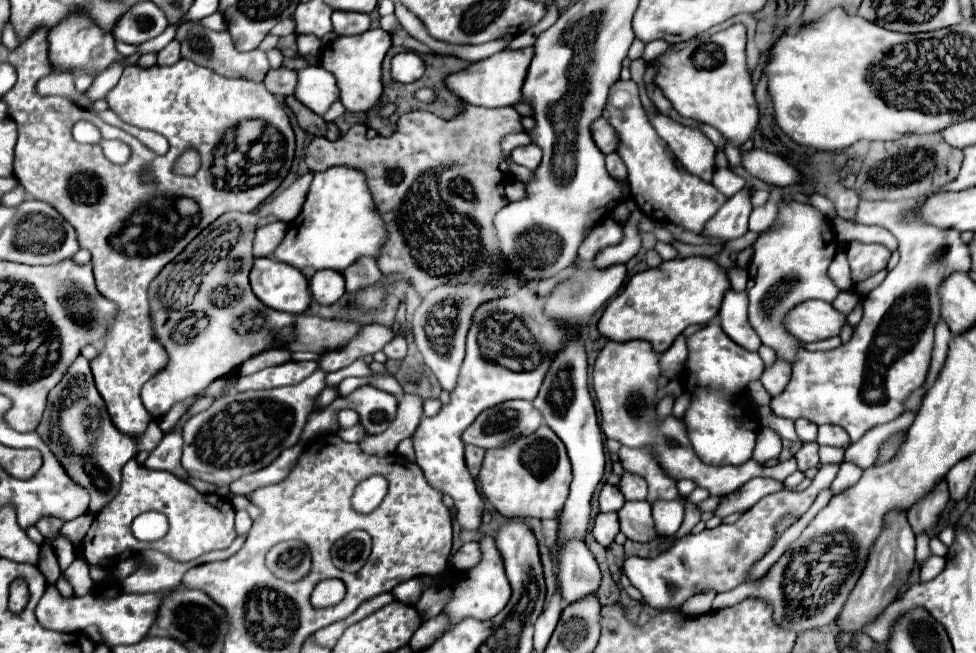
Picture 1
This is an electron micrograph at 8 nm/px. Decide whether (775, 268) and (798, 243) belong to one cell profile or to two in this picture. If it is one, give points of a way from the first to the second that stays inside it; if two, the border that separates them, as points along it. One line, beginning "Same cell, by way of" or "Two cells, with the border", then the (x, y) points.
Same cell, by way of (785, 257)

